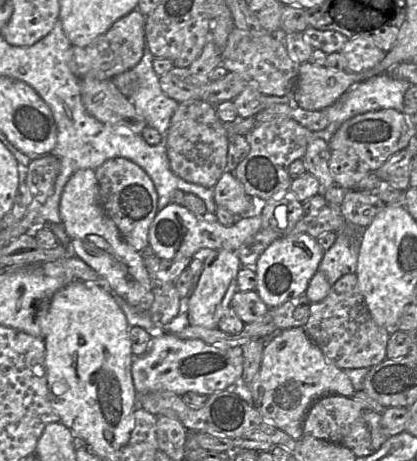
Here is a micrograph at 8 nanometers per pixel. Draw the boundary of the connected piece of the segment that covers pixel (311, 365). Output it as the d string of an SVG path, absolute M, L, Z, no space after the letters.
M303 327L276 332L264 347L260 370L249 386L252 406L265 420L295 440L304 436L303 420L315 400L326 394L354 395L351 380L342 369L326 359L318 346L307 337Z

